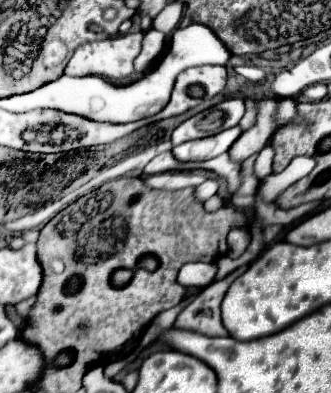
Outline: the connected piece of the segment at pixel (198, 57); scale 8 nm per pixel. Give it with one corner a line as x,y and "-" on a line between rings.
190,25
184,29
176,29
170,37
168,51
160,55
156,65
138,81
118,87
100,77
68,77
62,75
56,81
50,81
36,89
36,109
56,109
70,115
80,115
84,119
92,119
98,123
130,123
144,117
152,117
164,109
168,97
172,93
174,81
178,73
196,65
226,65
230,59
224,43
206,27
206,25

